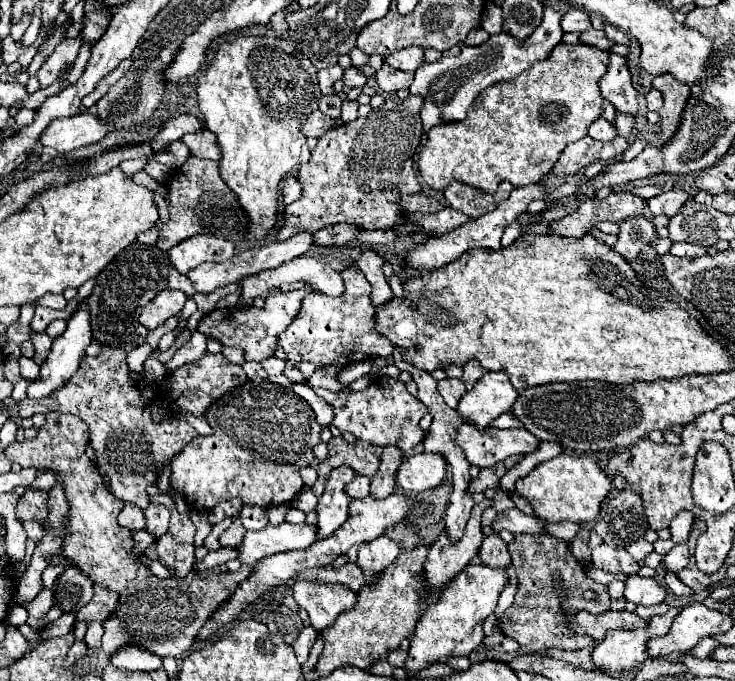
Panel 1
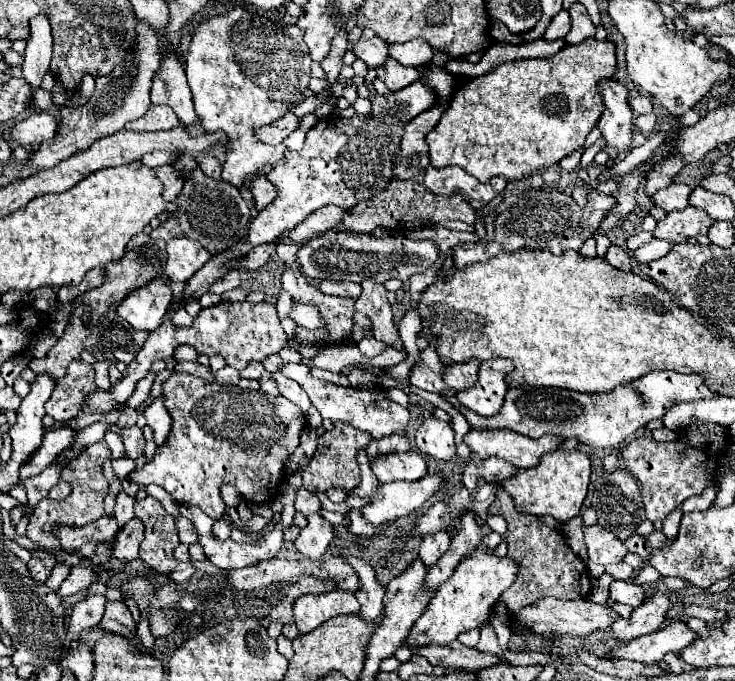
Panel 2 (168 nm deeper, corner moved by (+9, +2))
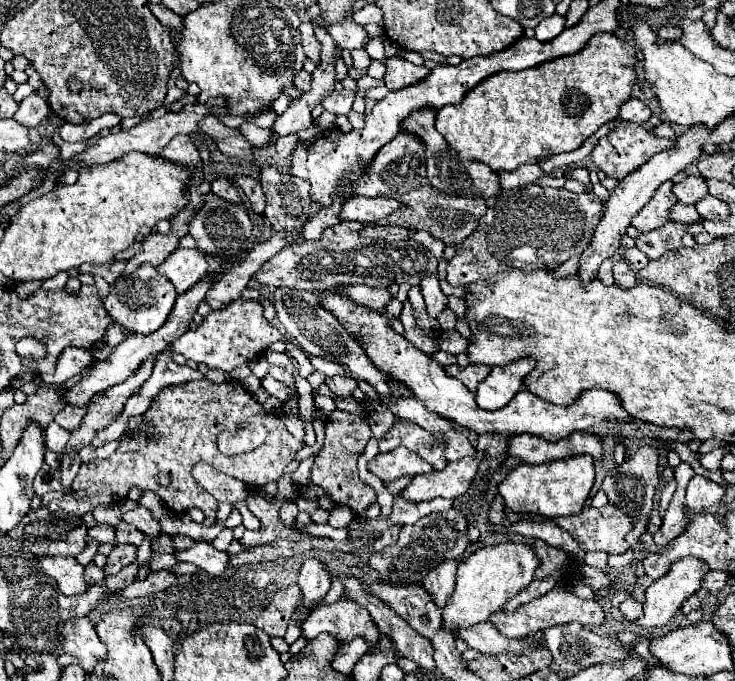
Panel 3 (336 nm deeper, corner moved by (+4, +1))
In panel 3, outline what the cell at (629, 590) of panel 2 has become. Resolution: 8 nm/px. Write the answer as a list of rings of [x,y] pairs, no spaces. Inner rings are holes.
[[[628,598],[628,600],[624,600],[620,604],[620,610],[622,610],[622,614],[624,614],[624,618],[628,622],[634,622],[642,614],[642,604],[638,600],[634,600],[634,598]]]

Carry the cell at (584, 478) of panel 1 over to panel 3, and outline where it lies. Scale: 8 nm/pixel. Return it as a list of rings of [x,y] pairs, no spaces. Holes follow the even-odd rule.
[[[582,454],[572,456],[556,462],[546,462],[544,466],[524,466],[518,464],[512,472],[500,482],[498,490],[504,498],[506,506],[514,512],[522,514],[538,514],[544,518],[558,518],[558,516],[572,516],[580,514],[592,484],[594,484],[594,458]]]

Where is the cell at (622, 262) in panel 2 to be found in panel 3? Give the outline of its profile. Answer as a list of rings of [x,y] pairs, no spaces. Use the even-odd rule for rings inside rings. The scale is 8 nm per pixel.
[[[624,258],[614,262],[614,280],[622,288],[630,288],[636,284],[636,272],[630,268],[630,264]]]

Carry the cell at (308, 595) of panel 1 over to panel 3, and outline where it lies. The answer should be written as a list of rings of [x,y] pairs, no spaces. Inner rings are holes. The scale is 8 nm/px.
[[[340,598],[334,604],[318,604],[302,624],[302,634],[314,640],[318,634],[334,634],[340,644],[350,642],[354,636],[364,636],[370,646],[380,638],[376,624],[372,622],[368,610],[350,598]]]

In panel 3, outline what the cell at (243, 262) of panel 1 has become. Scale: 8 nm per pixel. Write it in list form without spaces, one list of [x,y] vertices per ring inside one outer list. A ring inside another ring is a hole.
[[[354,196],[354,200],[346,200],[340,212],[340,220],[358,220],[362,224],[376,224],[382,222],[392,210],[398,210],[400,202],[392,198],[366,198]]]

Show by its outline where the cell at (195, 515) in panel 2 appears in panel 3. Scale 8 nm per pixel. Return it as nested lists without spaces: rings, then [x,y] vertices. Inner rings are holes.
[[[196,542],[192,548],[176,552],[180,562],[192,562],[198,568],[210,572],[212,576],[218,576],[222,572],[228,570],[228,562],[230,562],[230,554],[216,550],[212,546],[212,542]]]

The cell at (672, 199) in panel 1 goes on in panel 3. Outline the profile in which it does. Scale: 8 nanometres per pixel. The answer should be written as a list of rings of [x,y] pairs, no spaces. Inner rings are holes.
[[[688,176],[680,184],[674,184],[674,196],[678,198],[680,204],[686,204],[686,206],[696,204],[704,196],[708,196],[706,180],[704,178],[696,178],[696,176]]]

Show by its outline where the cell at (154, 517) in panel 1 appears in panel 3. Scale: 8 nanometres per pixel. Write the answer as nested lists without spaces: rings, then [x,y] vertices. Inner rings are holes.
[[[116,544],[112,548],[112,552],[108,554],[108,566],[106,566],[106,574],[118,574],[124,566],[132,564],[136,560],[136,552],[138,548],[136,546],[130,546],[130,544]]]

